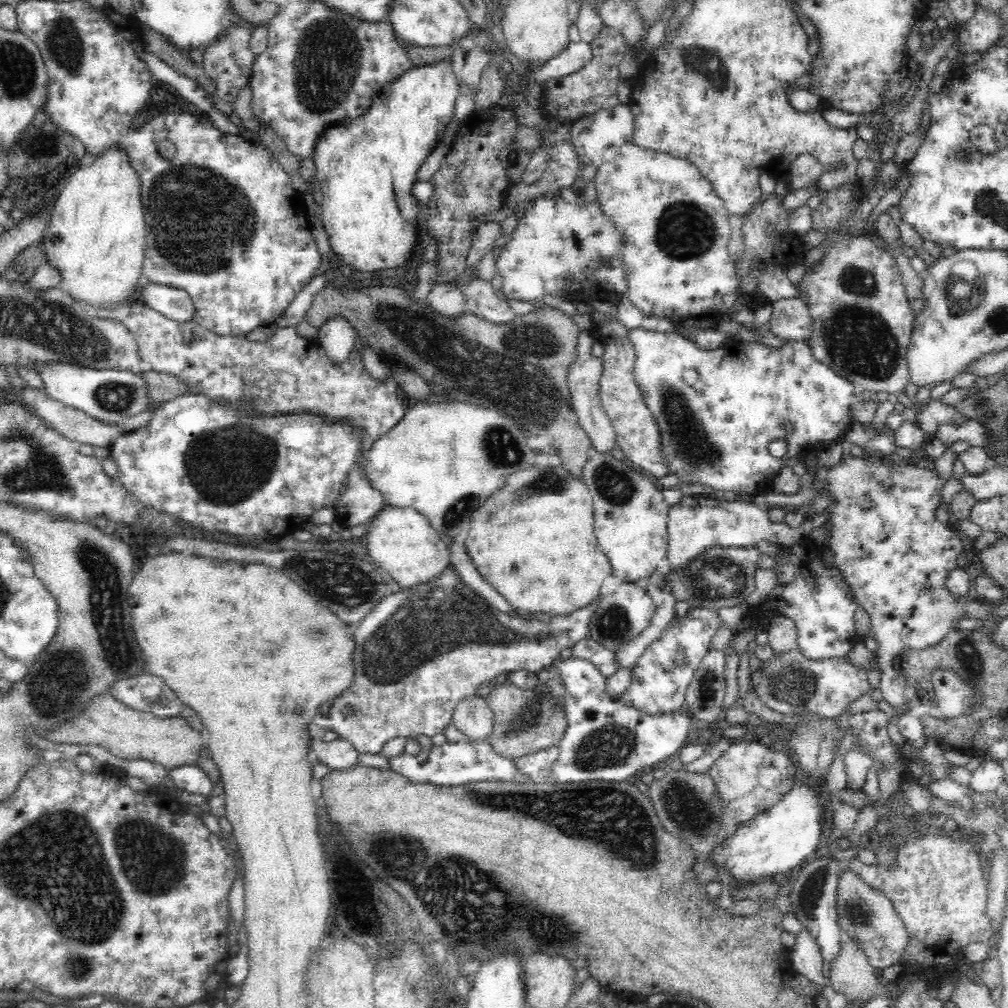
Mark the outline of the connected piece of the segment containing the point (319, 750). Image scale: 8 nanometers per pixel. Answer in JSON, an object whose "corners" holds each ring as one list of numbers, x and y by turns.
{"corners":[[311,728,310,733,310,756,313,760,322,762,331,770,350,768,358,763,359,752,354,745,342,738,330,742,322,741,322,733,316,728]]}

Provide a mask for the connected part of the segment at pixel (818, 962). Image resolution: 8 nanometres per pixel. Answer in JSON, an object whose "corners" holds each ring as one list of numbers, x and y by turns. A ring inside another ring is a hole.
{"corners":[[803,927,800,934,796,935,795,946,789,950,790,962,794,973,802,974,810,982,818,986,830,987,830,979,822,973,822,955,814,934]]}

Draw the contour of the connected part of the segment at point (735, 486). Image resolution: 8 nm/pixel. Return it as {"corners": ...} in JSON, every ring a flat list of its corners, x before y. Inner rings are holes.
{"corners":[[644,328,630,329,629,339,635,350,635,379,640,389,640,394,656,421,660,435,660,448,662,455,664,455,664,461,668,464,669,472,676,474,681,482,704,484,704,486,710,486,714,490,730,490,730,492,738,492,741,495,756,495,771,490,774,478,785,465,787,458,800,457,811,449,814,451,820,450,824,443,841,439,844,430,851,423,854,423,850,419,850,406,852,404,856,404,861,400,874,400,874,402,878,403,886,402,888,396,887,392,870,392,869,390,861,389,850,382,849,379,838,375,836,371,826,366,825,363,818,362,813,357,812,350,810,350,806,341,796,342,786,339,784,346,777,348,759,343,758,340,748,343,733,340,726,346,716,350,700,350,694,342,686,339,682,334,650,331],[784,422,792,423,791,433,784,431],[773,440,785,440,787,442,788,453,786,457,774,458,774,456,771,456,768,451,768,445]]}

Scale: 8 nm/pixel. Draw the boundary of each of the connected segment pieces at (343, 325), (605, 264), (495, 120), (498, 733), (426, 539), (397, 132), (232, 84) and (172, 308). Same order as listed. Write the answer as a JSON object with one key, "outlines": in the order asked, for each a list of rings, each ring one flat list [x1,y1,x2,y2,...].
{"outlines":[[[333,318,319,328,317,342,334,365,343,363,356,346,354,327,346,318]],[[548,194,530,201,523,206,512,238,506,242,504,250,496,254,495,265,503,278,501,289,508,299,523,300,534,305,544,296,560,296,563,299,578,302,593,300,616,300,627,294,626,280,622,268,619,268,620,239,614,225,608,221,598,202,581,203,575,207,568,205,559,196]],[[498,104,476,109,468,118,460,122,454,140,450,143,450,148,441,163,440,170,430,178,430,183,434,187,434,192,430,196,424,209,424,221,428,226,428,234,438,241,438,254,433,262,437,262,437,283,452,282,462,275,466,267,467,254,471,250,471,238,476,228,482,222,482,216,503,208,507,193,510,188,506,167,499,159,499,154,512,143,515,132,520,122,517,120,515,112,506,109]],[[504,684,488,693,490,696,484,699,492,710,495,730,487,740,498,754,515,759,558,745,564,737,566,726,569,725,565,701,553,702,546,686,520,690,514,684]],[[386,506,368,525,365,539,369,560,402,589,438,580,450,566,448,542,439,537,430,521,412,507]],[[446,59,432,65,413,66,382,90,364,116,342,120,332,128,326,128,318,138,312,157,318,186,324,197,321,221,328,233,331,250,344,264,360,272,408,266,412,248,420,234,416,228,420,208,412,197,412,186,418,180,417,173,424,159,436,148,438,134,444,132,452,119,454,102,459,95,456,75]],[[236,26,228,32,228,36,220,38,216,44,212,44,203,53,201,66,206,71,206,75,214,83,214,100,233,103,240,94,240,90,249,84,252,65,255,61,255,54,250,51,248,42,250,40,251,28,241,28]],[[143,281,139,287,137,297,146,302,146,306,150,309,165,315,166,318,170,318,175,322,186,323,194,321,194,312,196,312,196,309,194,309,194,303,192,302,190,295,185,290,179,289,178,287]]]}

